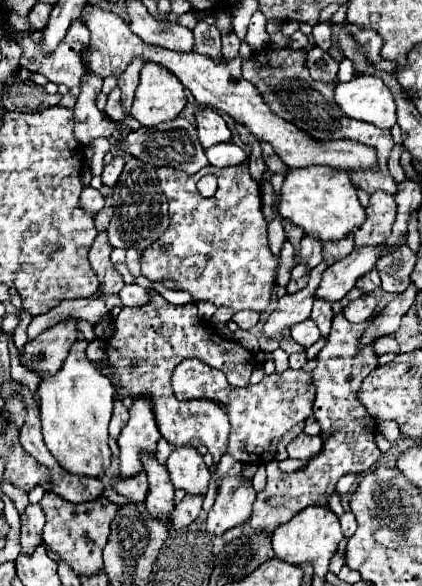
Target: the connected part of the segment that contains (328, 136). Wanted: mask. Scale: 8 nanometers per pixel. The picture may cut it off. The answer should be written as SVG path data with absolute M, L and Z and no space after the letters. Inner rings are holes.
M265 49L265 51L253 53L253 57L243 63L243 77L247 81L251 81L259 89L261 97L265 99L265 103L269 105L269 109L277 117L283 117L285 121L291 121L293 125L301 127L313 139L317 139L317 141L351 139L351 141L359 141L363 145L375 147L375 151L377 151L377 167L351 171L351 181L353 181L355 187L363 189L369 195L375 193L375 191L385 191L389 195L395 195L397 183L393 181L393 177L387 171L387 159L389 159L389 153L393 149L391 131L389 129L377 129L375 125L365 125L365 123L359 123L359 121L353 121L353 119L345 117L341 113L341 109L337 107L335 99L333 99L333 89L337 87L337 83L313 81L309 77L305 57L307 57L305 51L293 51L293 49L273 51L273 49Z

